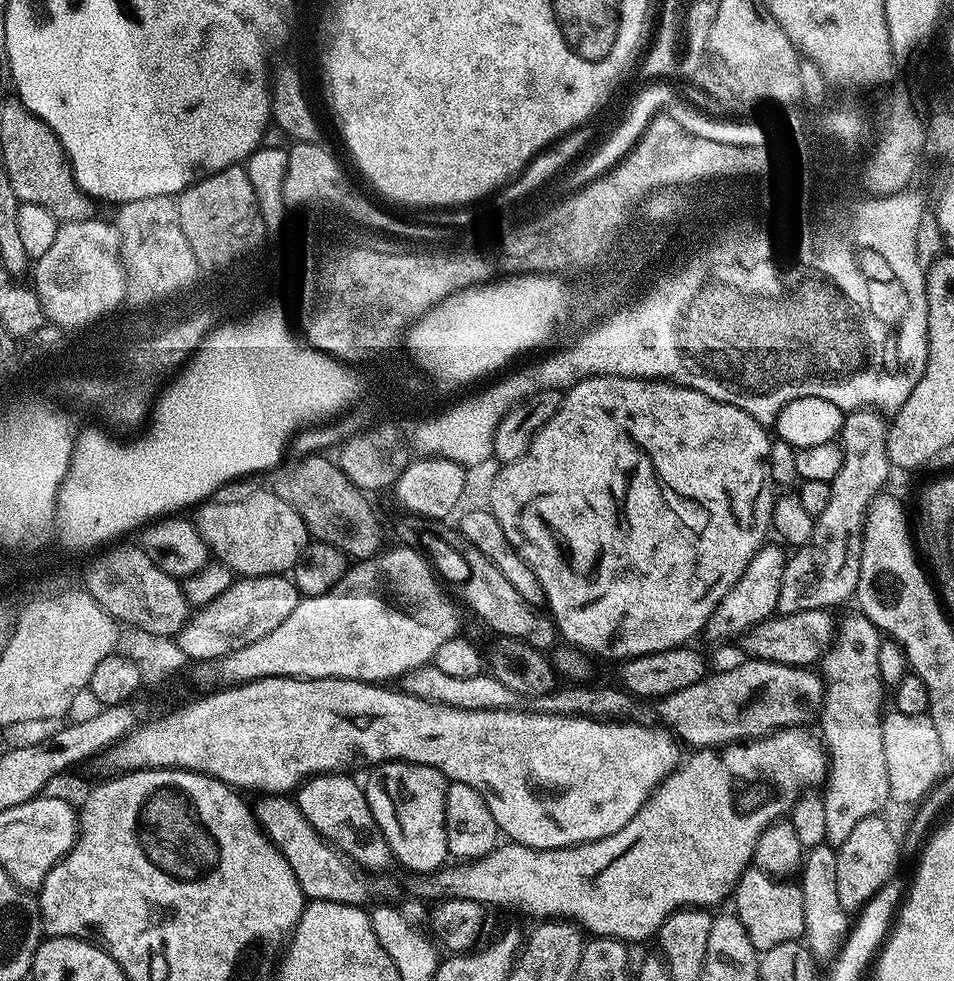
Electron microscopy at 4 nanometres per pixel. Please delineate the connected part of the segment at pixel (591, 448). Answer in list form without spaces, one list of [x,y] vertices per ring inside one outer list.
[[[589,376],[586,380],[578,380],[576,385],[567,389],[563,393],[560,401],[560,408],[554,414],[554,418],[550,418],[550,422],[546,422],[546,426],[542,426],[537,432],[536,437],[528,445],[526,451],[523,452],[514,462],[503,465],[499,470],[500,473],[492,480],[492,485],[488,488],[487,507],[494,514],[494,518],[498,518],[498,526],[502,526],[502,530],[506,534],[506,538],[510,538],[510,546],[514,546],[516,553],[534,571],[538,574],[538,582],[542,582],[542,590],[544,591],[544,599],[546,601],[547,611],[550,613],[551,619],[554,621],[559,635],[564,636],[569,645],[573,648],[579,648],[585,654],[596,656],[609,656],[617,662],[623,661],[625,658],[635,658],[645,656],[651,652],[661,652],[667,648],[679,648],[687,645],[691,636],[700,636],[703,633],[706,622],[710,618],[710,614],[714,614],[714,610],[718,606],[718,602],[722,602],[722,598],[734,586],[734,582],[738,582],[738,578],[746,570],[746,566],[750,562],[750,558],[754,558],[754,554],[759,548],[763,548],[766,543],[766,537],[770,532],[770,521],[772,518],[772,510],[770,507],[770,495],[768,496],[768,486],[770,487],[770,479],[768,474],[768,455],[770,454],[773,441],[768,438],[769,429],[750,416],[738,410],[736,406],[723,404],[702,394],[693,388],[682,388],[678,384],[671,382],[661,382],[659,380],[638,380],[634,376]]]

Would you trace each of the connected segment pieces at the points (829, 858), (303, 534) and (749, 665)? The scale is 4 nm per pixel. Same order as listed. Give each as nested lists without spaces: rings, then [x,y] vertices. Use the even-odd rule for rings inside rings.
[[[827,844],[809,849],[802,862],[804,943],[818,962],[835,959],[850,930],[850,918],[838,902],[837,851]]]
[[[233,482],[225,484],[211,497],[195,509],[194,523],[200,531],[200,536],[208,545],[209,553],[219,563],[232,569],[240,578],[254,576],[279,576],[291,573],[295,568],[302,550],[310,543],[310,533],[302,518],[278,494],[272,492],[271,487],[260,484],[246,484],[250,482]]]
[[[741,659],[741,664],[728,668],[725,672],[705,675],[704,679],[694,682],[694,686],[686,686],[686,690],[678,690],[674,694],[663,697],[659,701],[660,716],[665,725],[685,745],[693,744],[693,749],[714,748],[725,744],[734,744],[753,738],[768,735],[781,728],[795,728],[807,725],[808,719],[821,711],[824,699],[825,682],[804,666],[791,664],[775,664],[773,660]]]

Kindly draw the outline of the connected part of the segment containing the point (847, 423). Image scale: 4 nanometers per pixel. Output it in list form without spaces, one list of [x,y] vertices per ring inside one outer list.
[[[852,410],[847,413],[844,417],[844,425],[840,431],[838,437],[838,443],[840,449],[844,451],[842,454],[842,470],[838,470],[838,474],[830,482],[830,502],[826,506],[826,510],[822,510],[820,516],[815,517],[812,526],[812,537],[808,539],[804,544],[799,545],[795,549],[796,552],[787,557],[784,561],[784,573],[782,574],[782,590],[778,590],[778,606],[776,612],[780,614],[798,614],[799,612],[805,612],[806,610],[818,610],[823,608],[825,610],[833,610],[839,604],[844,604],[847,600],[851,601],[856,595],[856,587],[858,586],[859,578],[859,562],[862,558],[862,536],[864,533],[864,515],[868,512],[868,504],[876,496],[881,495],[884,483],[888,480],[888,472],[890,473],[890,465],[888,463],[888,451],[886,450],[886,438],[888,437],[888,424],[886,423],[885,417],[880,414],[873,414],[868,410]]]

